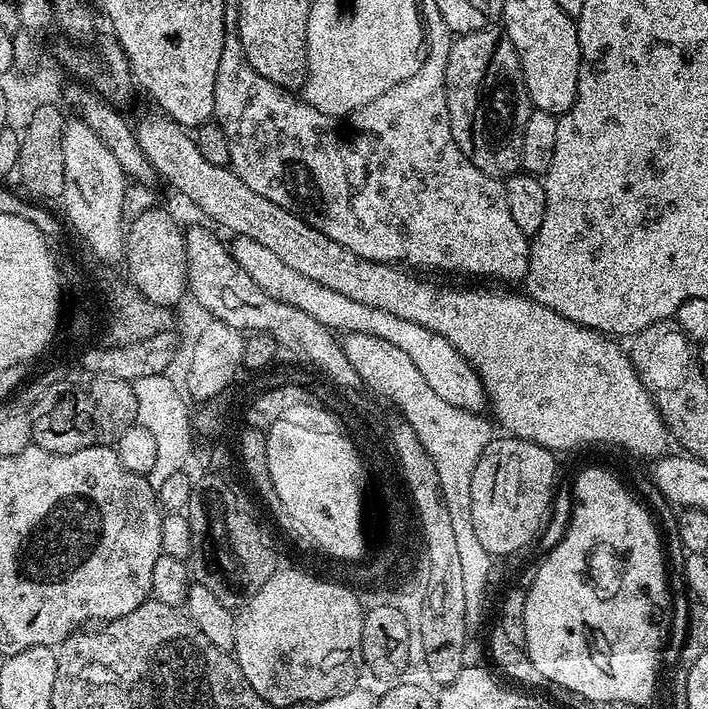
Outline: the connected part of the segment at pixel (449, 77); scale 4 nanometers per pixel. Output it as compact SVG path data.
M489 26L457 35L453 39L446 62L446 102L454 142L458 142L462 154L466 154L466 158L474 162L482 174L507 178L520 168L522 130L526 130L526 118L530 118L533 107L524 85L520 59L503 27Z

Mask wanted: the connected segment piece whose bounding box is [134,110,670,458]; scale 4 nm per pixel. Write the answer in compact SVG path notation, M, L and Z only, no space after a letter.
M152 110L149 116L142 117L138 122L135 121L134 131L138 138L138 146L142 150L142 154L146 154L146 158L154 166L157 177L161 181L165 180L166 183L173 184L194 207L201 208L213 220L213 222L211 221L213 225L221 224L222 227L229 228L232 234L236 236L245 236L246 238L254 239L255 242L262 243L271 253L278 254L278 257L282 258L282 261L286 262L286 265L290 266L291 269L298 270L299 274L313 279L314 282L321 283L322 286L336 290L338 293L347 296L347 298L352 298L355 302L360 302L365 306L377 307L378 310L389 311L390 314L397 315L398 318L405 319L407 322L417 323L428 330L434 331L435 334L440 334L442 338L448 339L457 348L458 353L462 354L473 365L480 376L484 384L490 411L492 410L493 414L496 415L497 421L495 420L495 423L497 425L500 423L507 435L517 436L520 440L532 440L535 444L540 444L543 448L549 450L557 450L556 448L576 448L579 444L600 444L605 440L606 443L617 444L618 447L625 448L626 451L633 452L636 456L659 458L669 451L670 433L668 427L664 424L663 417L660 416L660 412L656 409L656 403L652 401L651 392L642 383L640 375L636 372L636 367L632 365L631 355L625 349L623 352L616 345L619 343L615 339L605 338L601 333L596 332L592 328L583 328L580 324L570 322L562 314L558 314L554 310L550 310L546 306L534 302L526 294L521 294L519 291L516 293L491 292L488 288L439 288L436 284L427 284L426 281L419 280L416 276L410 276L406 273L409 271L403 270L395 263L362 258L358 254L354 254L354 250L350 250L346 246L334 242L326 234L322 234L311 222L305 220L303 215L278 206L274 202L270 202L270 198L262 198L262 194L254 194L254 190L250 190L250 186L246 186L246 182L242 182L242 178L236 175L231 167L223 168L222 166L214 166L210 162L206 162L206 158L202 158L202 154L198 154L195 139L178 122L174 122L169 116L161 114L159 111Z

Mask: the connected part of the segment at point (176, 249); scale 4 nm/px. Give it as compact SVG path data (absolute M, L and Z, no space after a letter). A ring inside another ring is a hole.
M148 208L136 217L131 217L124 233L124 259L123 267L128 267L127 279L150 302L158 306L172 308L176 306L188 292L188 255L184 245L185 229L164 208Z

